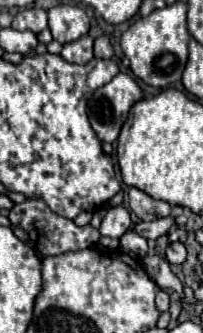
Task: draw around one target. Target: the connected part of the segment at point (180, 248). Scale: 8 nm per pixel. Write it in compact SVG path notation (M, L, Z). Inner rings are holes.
M180 242L172 244L172 246L166 250L166 260L168 260L170 264L174 264L174 266L182 266L182 264L186 262L186 248L184 248L184 244L180 244Z

